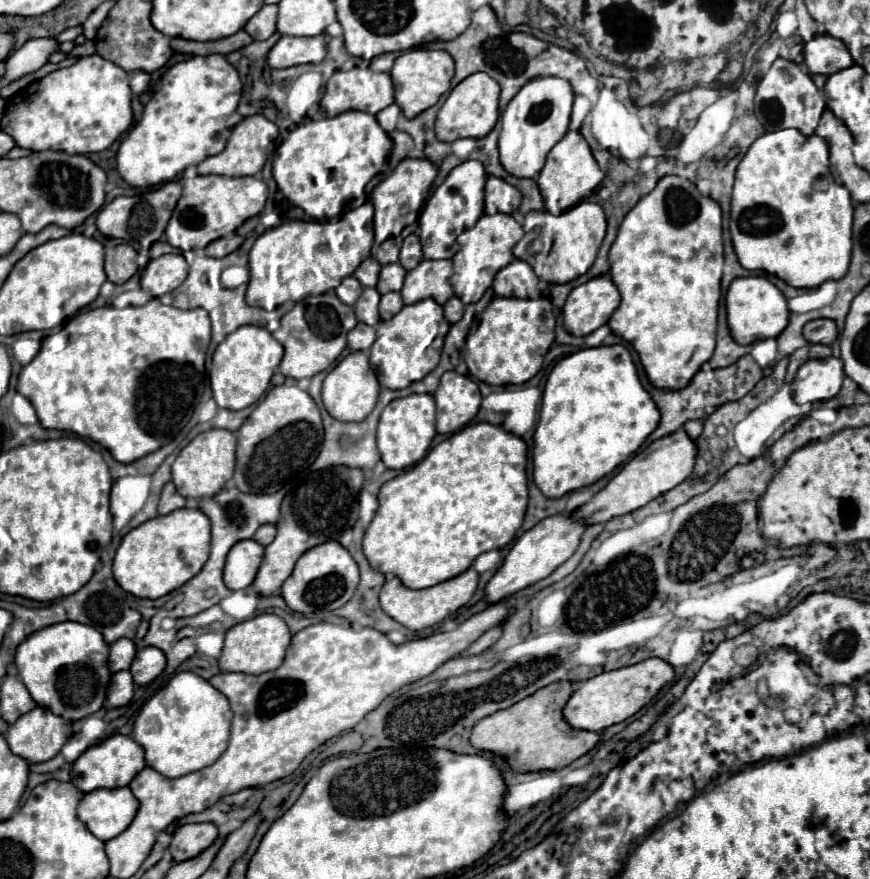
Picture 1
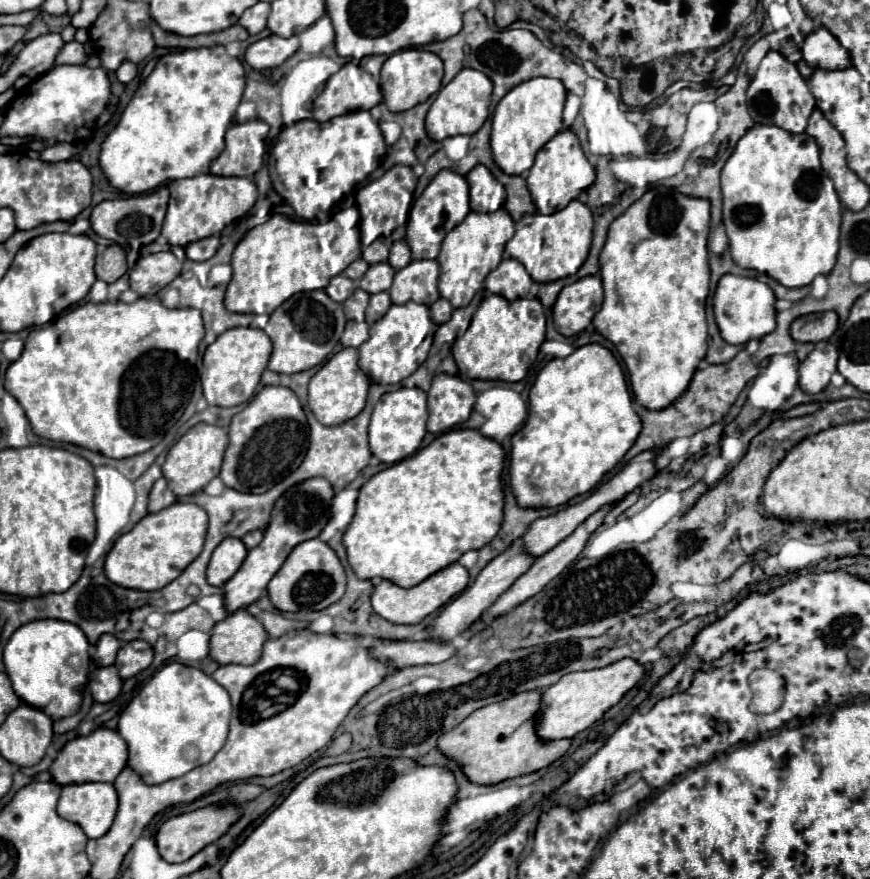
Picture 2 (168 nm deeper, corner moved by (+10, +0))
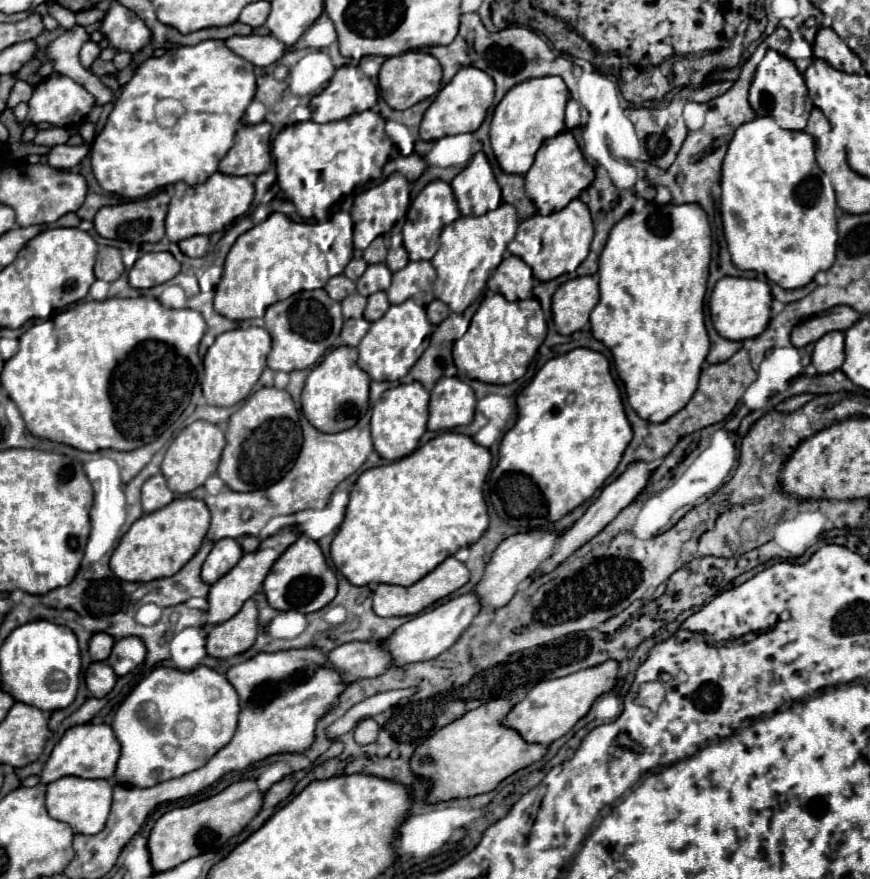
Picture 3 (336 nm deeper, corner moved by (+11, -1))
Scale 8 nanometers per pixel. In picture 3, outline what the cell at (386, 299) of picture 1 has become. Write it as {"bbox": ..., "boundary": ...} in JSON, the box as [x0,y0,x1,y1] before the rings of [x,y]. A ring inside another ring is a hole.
{"bbox":[364,291,390,321],"boundary":[[[378,291],[374,295],[368,297],[368,305],[366,305],[366,311],[364,311],[364,319],[366,321],[378,321],[390,307],[390,301],[386,297],[384,291]]]}

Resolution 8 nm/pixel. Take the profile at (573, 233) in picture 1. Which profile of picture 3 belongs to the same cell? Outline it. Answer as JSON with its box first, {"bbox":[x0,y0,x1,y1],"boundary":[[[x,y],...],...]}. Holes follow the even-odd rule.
{"bbox":[508,199,594,281],"boundary":[[[574,199],[562,211],[556,211],[546,217],[534,215],[530,219],[524,219],[518,225],[516,237],[510,241],[508,251],[512,255],[518,255],[532,269],[538,281],[550,281],[564,273],[576,271],[576,267],[588,255],[592,237],[594,237],[594,227],[592,227],[590,211],[580,199]]]}

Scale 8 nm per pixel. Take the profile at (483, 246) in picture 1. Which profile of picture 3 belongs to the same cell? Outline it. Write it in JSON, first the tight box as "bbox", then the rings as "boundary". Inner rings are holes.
{"bbox":[432,203,516,313],"boundary":[[[502,203],[496,211],[488,211],[486,215],[460,217],[452,225],[448,225],[440,235],[440,249],[432,257],[432,265],[436,269],[432,289],[436,299],[444,301],[454,313],[464,313],[486,289],[486,281],[504,259],[504,251],[514,239],[516,227],[516,209],[512,209],[512,205],[508,203]]]}

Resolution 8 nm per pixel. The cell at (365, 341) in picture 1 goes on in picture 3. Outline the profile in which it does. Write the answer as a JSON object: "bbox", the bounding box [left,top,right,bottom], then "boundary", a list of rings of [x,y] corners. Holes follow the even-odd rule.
{"bbox":[340,319,370,347],"boundary":[[[348,319],[348,321],[344,321],[342,333],[340,333],[342,343],[348,345],[348,347],[358,347],[358,343],[368,333],[368,329],[370,329],[370,323],[366,319]]]}

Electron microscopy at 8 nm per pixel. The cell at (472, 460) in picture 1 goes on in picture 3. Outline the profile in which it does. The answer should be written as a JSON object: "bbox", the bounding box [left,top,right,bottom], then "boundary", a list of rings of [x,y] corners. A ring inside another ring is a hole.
{"bbox":[332,433,492,587],"boundary":[[[440,433],[412,455],[400,461],[364,471],[350,491],[344,523],[332,541],[332,561],[352,585],[390,583],[410,587],[436,569],[458,549],[476,543],[490,525],[484,501],[484,483],[492,469],[492,455],[486,447],[460,433]]]}

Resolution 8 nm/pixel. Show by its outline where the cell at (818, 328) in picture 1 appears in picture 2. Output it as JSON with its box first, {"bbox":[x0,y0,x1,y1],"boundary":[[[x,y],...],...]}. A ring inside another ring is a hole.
{"bbox":[791,310,839,342],"boundary":[[[829,310],[821,314],[809,314],[801,316],[791,324],[791,338],[795,342],[823,342],[829,340],[839,326],[839,316]]]}

